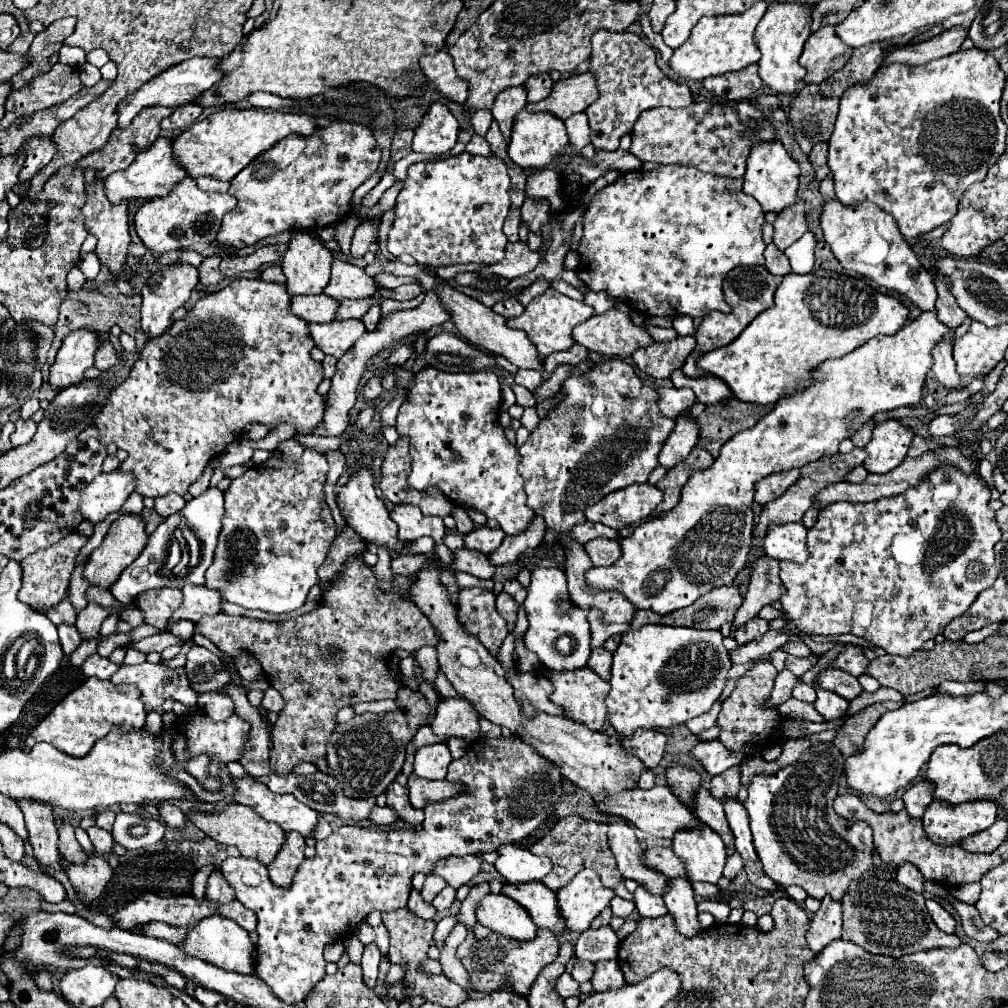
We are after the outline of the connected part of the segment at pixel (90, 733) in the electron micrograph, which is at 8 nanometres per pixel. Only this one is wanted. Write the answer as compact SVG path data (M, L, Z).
M88 678L82 686L70 692L32 732L36 742L50 742L54 748L70 756L86 756L92 744L110 732L114 724L122 728L142 728L146 724L146 710L132 684L112 684L110 680Z

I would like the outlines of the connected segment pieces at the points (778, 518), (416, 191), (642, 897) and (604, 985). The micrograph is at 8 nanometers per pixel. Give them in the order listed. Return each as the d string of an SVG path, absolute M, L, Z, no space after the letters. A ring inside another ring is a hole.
M854 448L854 450L848 452L848 454L836 454L836 456L832 456L832 458L830 458L830 456L824 456L824 458L816 460L816 462L810 462L810 464L806 464L806 466L802 468L802 478L800 478L796 484L792 484L792 486L786 490L786 494L782 494L778 500L772 500L772 504L764 504L762 510L760 510L760 516L758 516L758 520L756 520L754 538L752 538L752 544L754 544L754 548L756 548L756 554L750 554L752 560L748 560L748 562L746 562L746 568L744 568L742 572L738 572L738 576L734 578L734 586L740 588L742 584L746 584L746 582L750 580L750 574L752 574L754 564L764 556L764 552L762 552L762 540L764 540L764 536L766 536L766 532L768 532L768 528L770 528L772 524L802 522L802 516L804 516L806 510L812 506L816 494L818 494L822 488L826 488L826 486L830 486L830 484L834 484L834 482L842 482L842 480L846 478L846 474L848 474L852 468L864 464L864 460L866 460L866 450L864 450L864 448Z
M462 152L434 162L418 162L408 168L408 178L398 194L394 212L396 220L388 236L388 250L394 256L410 254L418 264L430 264L434 268L452 264L494 264L504 258L508 244L502 224L510 211L509 174L506 164L496 156L474 156Z
M640 885L634 894L634 903L636 910L640 912L640 916L644 918L658 918L666 914L666 906L662 896L651 895L644 885Z
M600 960L594 966L596 966L596 970L594 970L594 976L590 982L596 992L624 986L624 976L622 976L622 970L616 960Z

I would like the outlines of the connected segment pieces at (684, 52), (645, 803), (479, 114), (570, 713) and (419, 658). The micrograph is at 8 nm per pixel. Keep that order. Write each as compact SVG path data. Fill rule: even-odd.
M760 2L754 4L750 10L742 14L732 16L712 16L712 18L700 18L698 24L692 28L690 38L674 50L670 58L670 68L684 80L704 80L708 76L718 76L734 70L742 70L748 64L754 64L760 60L760 52L756 46L754 30L762 16L766 14L768 4Z
M654 786L652 790L634 788L634 790L626 790L626 792L608 796L608 800L604 804L598 804L598 810L608 812L608 814L616 814L616 816L624 816L630 824L640 828L646 836L658 836L658 838L672 838L686 828L700 828L702 826L702 820L696 818L692 814L692 810L686 808L672 794L672 790L668 786Z
M476 110L476 114L472 116L472 126L474 126L474 132L484 136L488 132L492 124L492 112L490 110Z
M576 668L576 670L562 670L562 672L552 672L550 680L554 684L554 692L550 700L554 704L560 704L566 712L566 718L576 720L586 724L592 730L602 730L606 722L606 696L610 692L610 684L602 680L596 672L590 672L590 668Z
M422 646L414 652L414 658L418 666L422 668L422 680L434 682L434 676L438 672L438 660L436 660L436 648L434 646Z

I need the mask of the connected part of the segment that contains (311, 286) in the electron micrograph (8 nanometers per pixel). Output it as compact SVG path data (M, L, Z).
M308 230L292 232L292 240L282 258L288 294L320 294L330 280L330 264L332 252L316 234Z

